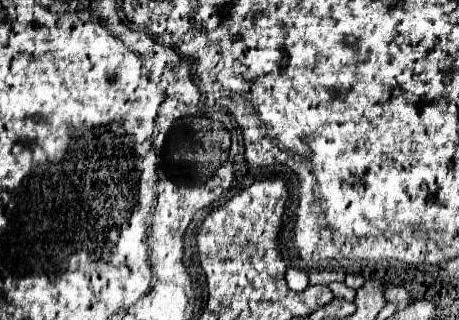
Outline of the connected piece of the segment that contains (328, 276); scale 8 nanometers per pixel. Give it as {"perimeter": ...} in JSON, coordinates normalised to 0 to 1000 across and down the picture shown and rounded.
{"perimeter":[[[743,844],[739,847],[686,847],[673,856],[673,888],[704,888],[715,891],[721,881],[747,881],[752,872],[752,853]]]}

